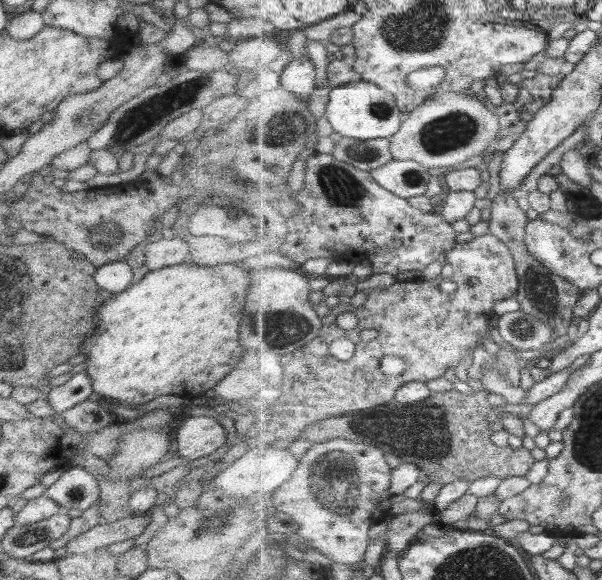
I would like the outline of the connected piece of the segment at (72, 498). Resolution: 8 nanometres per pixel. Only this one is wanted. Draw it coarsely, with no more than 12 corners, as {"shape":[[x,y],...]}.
{"shape":[[69,467],[44,491],[82,512],[98,503],[100,487],[84,467]]}

